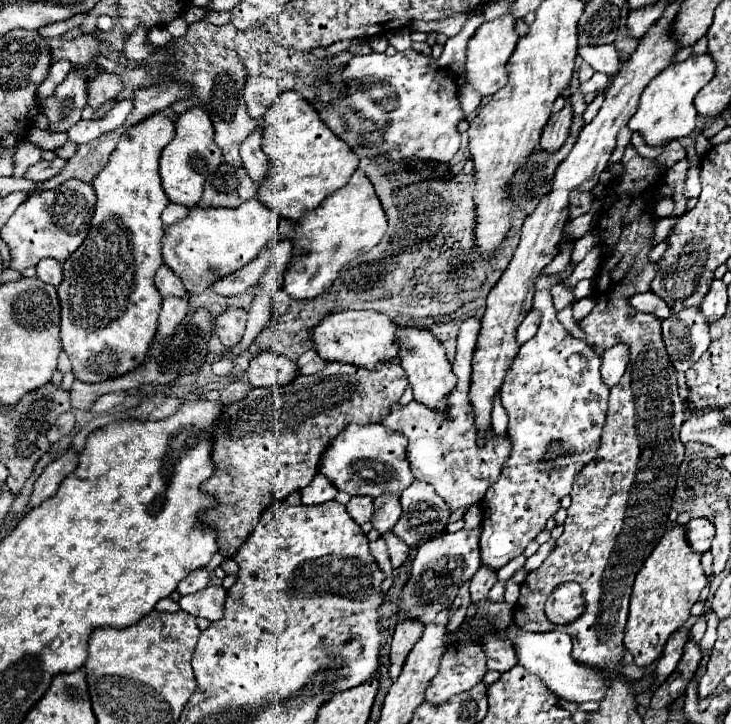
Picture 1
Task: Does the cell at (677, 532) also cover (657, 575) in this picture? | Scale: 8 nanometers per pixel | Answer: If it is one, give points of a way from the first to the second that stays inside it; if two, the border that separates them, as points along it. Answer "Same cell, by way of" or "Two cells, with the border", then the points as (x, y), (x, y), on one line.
Same cell, by way of (663, 578)

